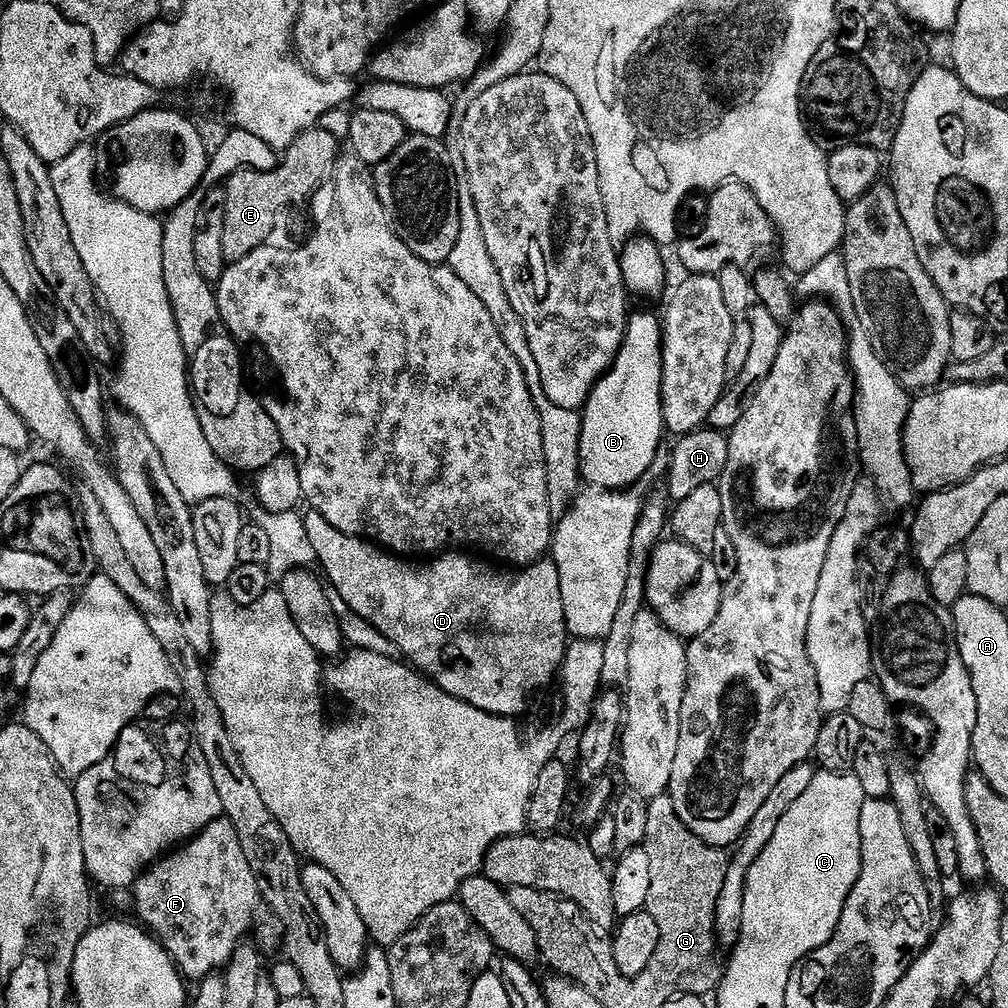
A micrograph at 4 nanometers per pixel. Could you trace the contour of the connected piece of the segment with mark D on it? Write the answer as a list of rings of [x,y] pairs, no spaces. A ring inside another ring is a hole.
[[[311,510],[303,513],[304,525],[306,526],[306,538],[310,538],[310,546],[316,555],[318,568],[328,575],[327,583],[332,583],[331,591],[340,595],[340,600],[356,616],[361,616],[372,628],[377,628],[398,651],[399,655],[411,667],[415,668],[421,676],[428,677],[432,683],[437,684],[442,691],[474,706],[483,712],[489,712],[495,716],[506,716],[517,718],[528,708],[528,703],[532,700],[532,695],[539,688],[544,688],[548,683],[553,683],[554,677],[559,673],[560,663],[564,660],[564,649],[570,643],[570,633],[566,614],[562,606],[562,582],[558,578],[558,566],[552,559],[545,558],[537,560],[536,563],[521,567],[519,570],[504,570],[508,572],[495,572],[488,564],[483,564],[480,560],[475,560],[472,556],[463,556],[463,551],[449,550],[427,562],[409,562],[399,555],[393,554],[359,536],[348,536],[342,530],[330,526],[322,514]]]

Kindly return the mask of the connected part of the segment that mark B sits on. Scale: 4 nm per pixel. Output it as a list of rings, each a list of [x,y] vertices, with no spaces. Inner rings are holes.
[[[633,311],[628,318],[628,332],[624,335],[624,342],[620,345],[620,352],[616,356],[616,361],[612,363],[611,368],[600,377],[596,383],[596,389],[590,394],[588,403],[582,409],[580,418],[580,474],[585,485],[591,486],[596,490],[623,490],[632,487],[650,470],[650,466],[658,458],[656,452],[660,448],[660,439],[666,436],[664,427],[664,415],[662,414],[662,370],[664,369],[664,346],[662,343],[662,320],[659,315],[652,312]]]

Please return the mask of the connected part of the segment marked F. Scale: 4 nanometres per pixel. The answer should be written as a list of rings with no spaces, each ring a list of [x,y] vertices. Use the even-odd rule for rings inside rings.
[[[227,818],[210,822],[183,846],[144,869],[132,892],[139,923],[159,940],[176,967],[193,982],[228,967],[234,950],[255,926],[264,908],[250,862],[242,854],[238,830]]]

